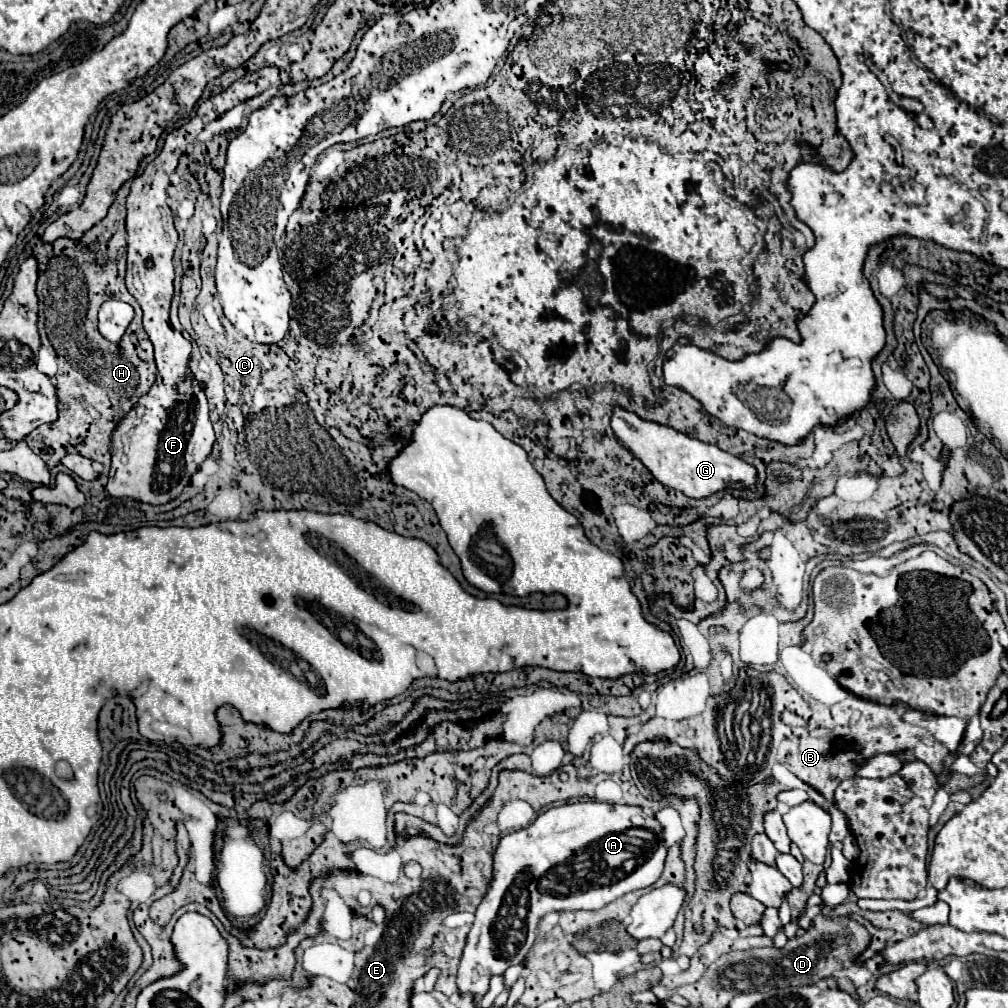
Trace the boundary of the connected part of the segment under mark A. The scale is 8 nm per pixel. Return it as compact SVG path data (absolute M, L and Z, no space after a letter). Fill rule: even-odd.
M586 801L548 809L546 813L540 813L528 827L504 835L494 853L494 879L488 895L476 911L476 921L468 935L468 943L458 967L456 985L460 995L472 993L474 999L484 997L488 993L490 977L504 975L508 967L522 963L534 943L536 925L546 913L602 909L630 891L654 885L662 875L666 859L666 847L660 833L660 823L656 819L644 819L644 811L640 807Z

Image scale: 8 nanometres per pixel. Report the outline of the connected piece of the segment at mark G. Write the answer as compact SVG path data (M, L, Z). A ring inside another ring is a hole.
M620 407L614 409L612 429L620 443L630 449L662 485L682 491L686 497L704 499L722 489L752 489L758 481L758 471L740 457L734 457L716 445L692 439L672 427L644 421L636 413Z

